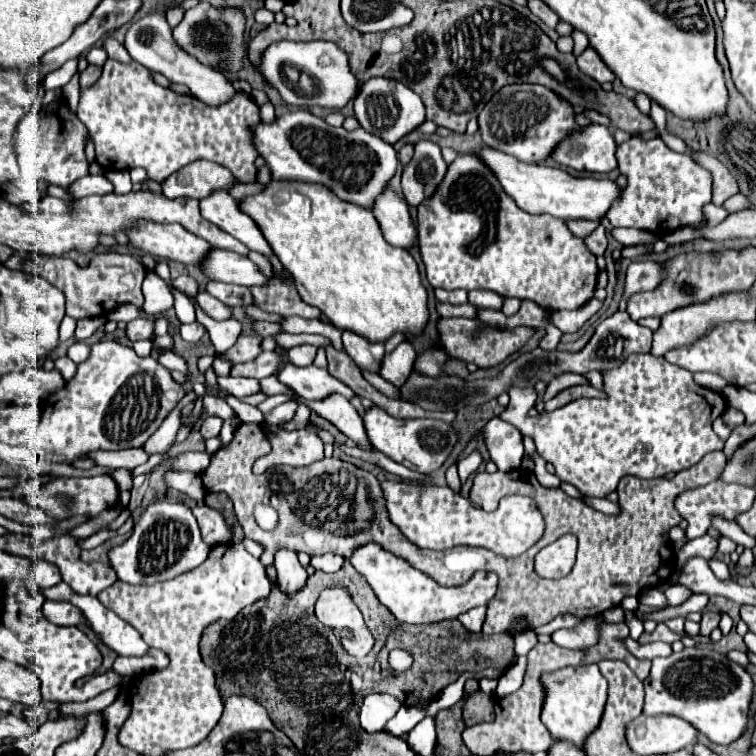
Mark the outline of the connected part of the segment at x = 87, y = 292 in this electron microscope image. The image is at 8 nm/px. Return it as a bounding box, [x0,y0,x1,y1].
[34,254,146,320]

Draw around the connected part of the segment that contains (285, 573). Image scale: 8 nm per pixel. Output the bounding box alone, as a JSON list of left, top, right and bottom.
[274,548,308,594]

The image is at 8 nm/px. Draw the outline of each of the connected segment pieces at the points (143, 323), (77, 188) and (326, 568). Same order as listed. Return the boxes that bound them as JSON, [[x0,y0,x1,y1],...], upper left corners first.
[[126,318,154,342],[68,176,114,198],[312,554,344,572]]

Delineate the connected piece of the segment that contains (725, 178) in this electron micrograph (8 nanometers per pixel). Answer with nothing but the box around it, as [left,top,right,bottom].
[692,152,738,206]

